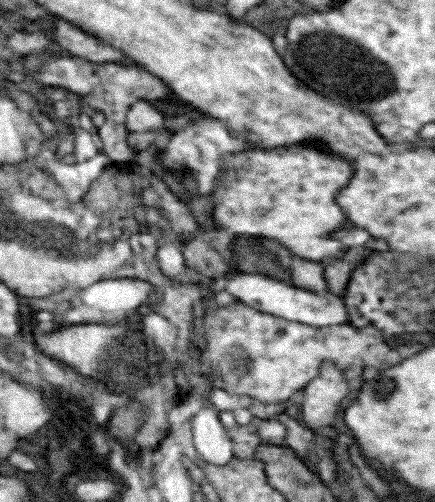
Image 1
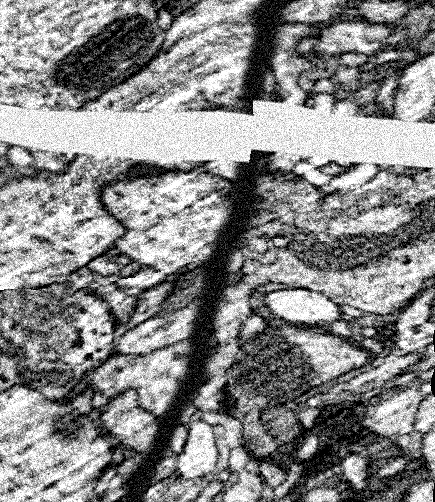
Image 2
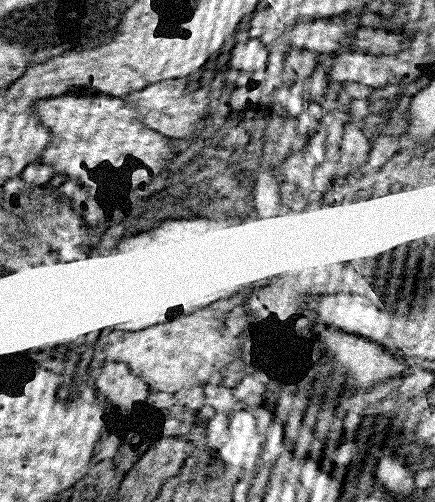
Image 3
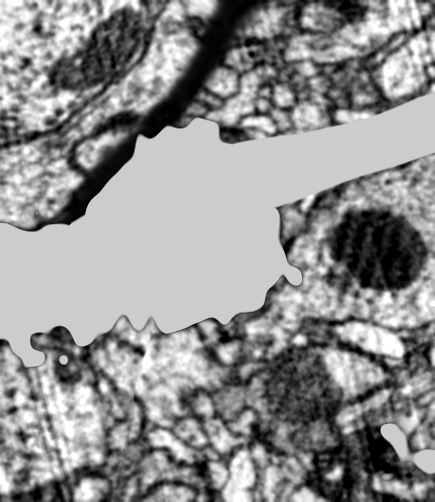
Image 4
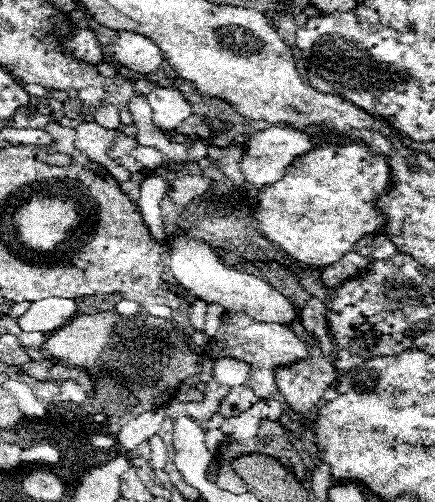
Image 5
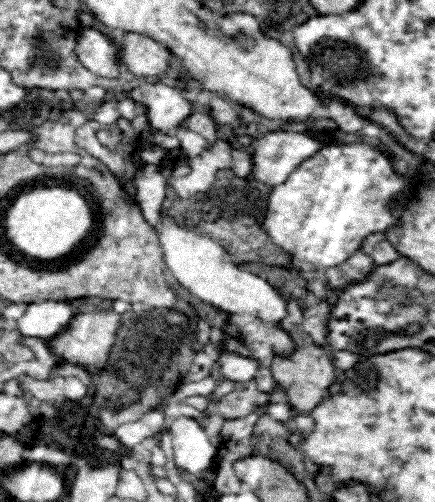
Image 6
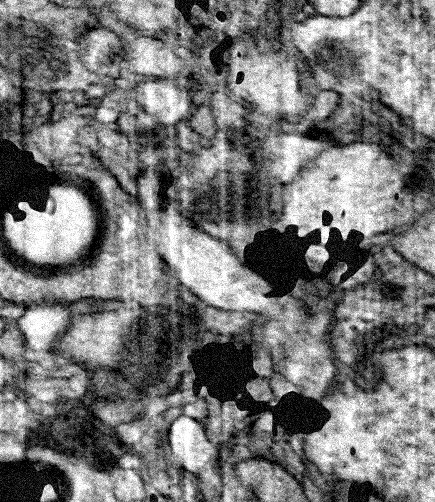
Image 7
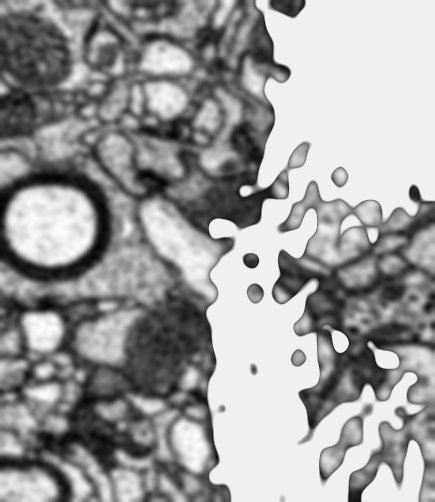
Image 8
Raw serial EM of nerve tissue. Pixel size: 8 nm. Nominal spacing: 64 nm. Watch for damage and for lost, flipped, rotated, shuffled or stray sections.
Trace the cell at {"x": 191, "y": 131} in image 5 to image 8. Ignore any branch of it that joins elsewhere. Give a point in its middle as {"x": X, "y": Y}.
{"x": 208, "y": 118}

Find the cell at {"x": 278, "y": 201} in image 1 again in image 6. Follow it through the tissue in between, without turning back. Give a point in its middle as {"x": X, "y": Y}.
{"x": 322, "y": 215}

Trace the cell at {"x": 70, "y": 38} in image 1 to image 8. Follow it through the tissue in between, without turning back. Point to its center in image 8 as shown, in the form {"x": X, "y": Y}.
{"x": 160, "y": 58}

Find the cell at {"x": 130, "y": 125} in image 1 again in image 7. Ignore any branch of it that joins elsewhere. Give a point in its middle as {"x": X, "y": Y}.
{"x": 168, "y": 105}

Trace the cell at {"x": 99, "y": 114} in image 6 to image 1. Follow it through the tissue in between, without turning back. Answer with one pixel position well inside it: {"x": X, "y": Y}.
{"x": 84, "y": 150}

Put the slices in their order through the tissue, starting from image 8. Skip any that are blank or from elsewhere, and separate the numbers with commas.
8, 7, 6, 5, 4, 3, 2, 1

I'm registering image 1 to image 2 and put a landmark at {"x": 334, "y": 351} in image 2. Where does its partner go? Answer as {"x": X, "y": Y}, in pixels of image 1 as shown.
{"x": 77, "y": 341}

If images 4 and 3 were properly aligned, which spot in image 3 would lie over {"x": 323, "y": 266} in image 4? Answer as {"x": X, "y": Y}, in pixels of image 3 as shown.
{"x": 315, "y": 192}

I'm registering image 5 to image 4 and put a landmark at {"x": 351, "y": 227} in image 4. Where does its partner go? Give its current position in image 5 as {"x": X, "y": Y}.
{"x": 72, "y": 200}

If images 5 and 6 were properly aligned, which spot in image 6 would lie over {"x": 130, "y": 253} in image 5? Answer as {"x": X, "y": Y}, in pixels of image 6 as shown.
{"x": 130, "y": 253}

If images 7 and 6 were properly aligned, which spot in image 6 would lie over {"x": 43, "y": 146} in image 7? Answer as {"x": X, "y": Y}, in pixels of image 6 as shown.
{"x": 43, "y": 146}

